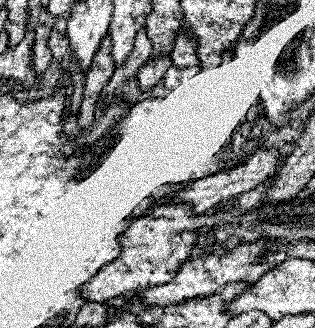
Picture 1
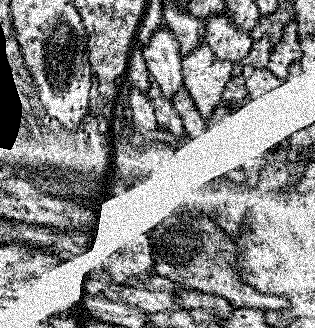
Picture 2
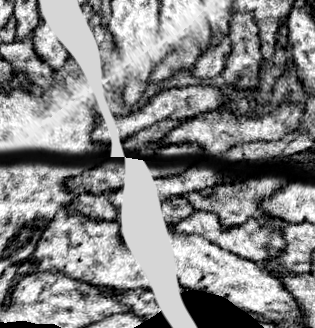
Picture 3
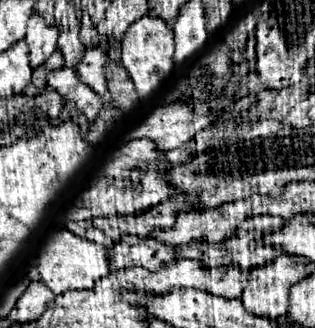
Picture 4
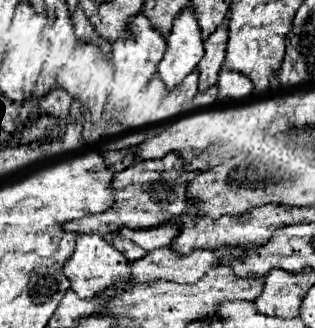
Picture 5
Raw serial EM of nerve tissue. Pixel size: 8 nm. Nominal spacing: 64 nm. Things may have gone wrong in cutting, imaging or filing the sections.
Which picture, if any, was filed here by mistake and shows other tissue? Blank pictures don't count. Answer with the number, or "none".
none

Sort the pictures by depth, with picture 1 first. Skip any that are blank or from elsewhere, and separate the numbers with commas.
1, 3, 4, 5, 2

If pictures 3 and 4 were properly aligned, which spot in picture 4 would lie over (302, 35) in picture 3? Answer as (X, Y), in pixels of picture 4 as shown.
(271, 37)

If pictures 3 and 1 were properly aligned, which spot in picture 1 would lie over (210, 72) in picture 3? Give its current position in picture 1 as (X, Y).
(148, 90)

